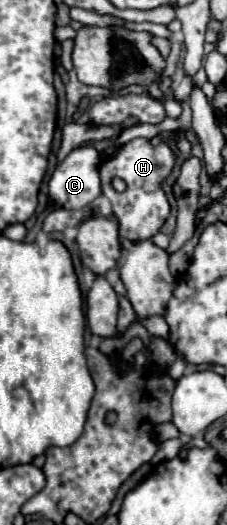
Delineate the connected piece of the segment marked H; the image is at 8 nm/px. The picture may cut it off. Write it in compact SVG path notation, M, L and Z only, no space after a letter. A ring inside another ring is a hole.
M135 138L101 164L101 188L103 194L113 204L113 214L119 220L121 238L139 240L155 236L159 232L159 228L169 216L169 202L161 190L161 180L169 176L173 162L175 162L173 150L167 144L151 146L147 138ZM113 178L121 178L127 184L125 192L117 192L113 188L111 184Z

